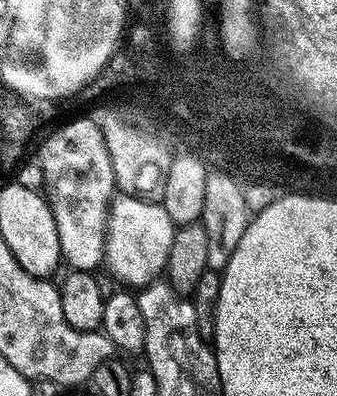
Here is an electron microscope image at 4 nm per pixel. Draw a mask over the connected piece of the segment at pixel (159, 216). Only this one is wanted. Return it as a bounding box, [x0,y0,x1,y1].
[103,192,178,288]

